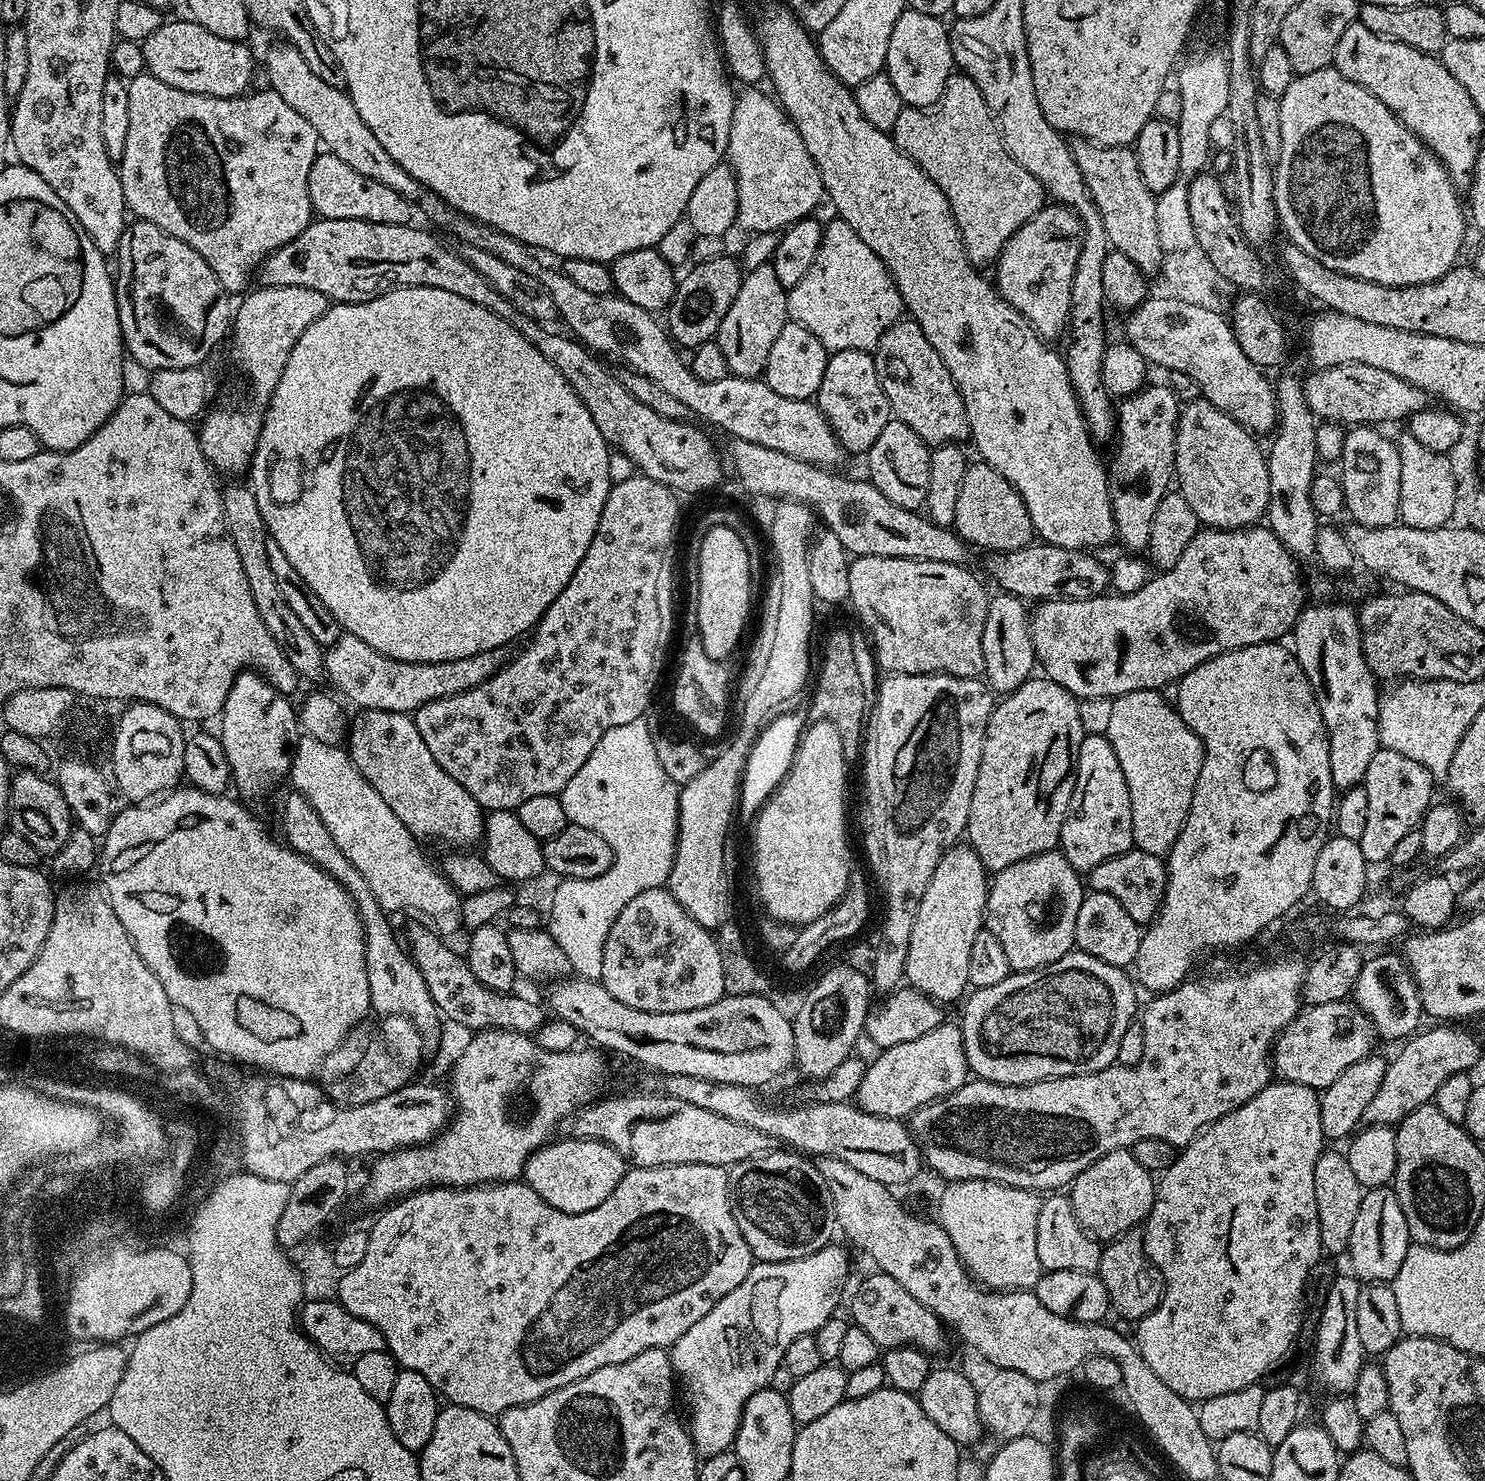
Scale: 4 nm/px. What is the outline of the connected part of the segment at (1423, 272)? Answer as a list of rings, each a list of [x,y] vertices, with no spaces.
[[[1333,66],[1314,70],[1314,74],[1296,75],[1294,82],[1290,82],[1290,86],[1286,89],[1286,94],[1282,94],[1278,99],[1282,114],[1282,146],[1278,153],[1280,161],[1277,159],[1274,164],[1276,218],[1279,227],[1288,235],[1285,237],[1291,243],[1302,246],[1306,254],[1318,258],[1322,266],[1338,270],[1338,274],[1346,274],[1350,278],[1362,278],[1366,282],[1378,282],[1391,288],[1429,284],[1457,267],[1459,260],[1456,259],[1459,258],[1460,247],[1464,244],[1464,228],[1466,232],[1466,208],[1462,203],[1461,193],[1452,183],[1443,162],[1387,106],[1378,102],[1378,98],[1374,98],[1370,90],[1350,82],[1350,78],[1346,78]]]

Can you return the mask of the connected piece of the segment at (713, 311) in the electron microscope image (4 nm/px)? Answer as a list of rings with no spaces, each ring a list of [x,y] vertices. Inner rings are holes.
[[[721,254],[710,262],[693,263],[685,276],[679,277],[676,293],[666,309],[666,331],[681,349],[695,350],[702,342],[713,339],[738,294],[742,279],[742,265],[735,255]],[[684,347],[684,348],[683,348]]]

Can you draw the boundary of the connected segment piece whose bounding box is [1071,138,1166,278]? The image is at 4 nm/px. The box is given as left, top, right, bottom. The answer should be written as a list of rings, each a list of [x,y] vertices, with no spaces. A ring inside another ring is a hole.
[[[1079,138],[1071,141],[1072,153],[1082,170],[1082,178],[1092,195],[1092,201],[1102,214],[1108,243],[1115,251],[1126,254],[1130,262],[1138,266],[1145,277],[1152,278],[1165,266],[1165,251],[1158,238],[1158,210],[1156,196],[1142,182],[1142,170],[1138,170],[1138,158],[1131,147],[1093,144]]]

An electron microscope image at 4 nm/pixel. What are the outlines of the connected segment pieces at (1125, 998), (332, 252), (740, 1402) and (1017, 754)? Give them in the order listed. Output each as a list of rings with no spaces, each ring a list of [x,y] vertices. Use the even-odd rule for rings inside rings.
[[[1073,950],[1067,952],[1062,958],[1058,958],[1058,962],[1050,962],[1045,968],[1035,968],[1029,972],[1012,972],[1005,980],[998,982],[998,986],[986,986],[985,988],[975,989],[971,993],[973,996],[970,997],[971,995],[969,995],[963,1001],[963,1004],[965,1003],[964,1017],[959,1017],[958,1020],[960,1033],[964,1039],[964,1053],[966,1054],[969,1073],[973,1077],[989,1080],[990,1082],[998,1082],[999,1084],[1029,1084],[1039,1080],[1090,1074],[1091,1072],[1111,1068],[1116,1063],[1118,1045],[1122,1042],[1122,1033],[1126,1031],[1126,1026],[1130,1026],[1130,1022],[1137,1019],[1138,1016],[1138,1004],[1136,1008],[1137,985],[1134,983],[1131,975],[1129,975],[1130,977],[1127,976],[1128,974],[1123,968],[1110,966],[1090,954]]]
[[[319,218],[313,219],[306,230],[302,230],[302,234],[298,234],[298,238],[294,238],[290,242],[286,242],[284,246],[278,250],[274,250],[267,256],[264,263],[258,269],[258,280],[265,288],[270,286],[306,286],[310,290],[318,290],[322,295],[327,296],[329,301],[339,302],[342,304],[361,304],[367,300],[372,300],[376,296],[381,296],[387,292],[391,292],[394,288],[437,288],[438,290],[450,290],[450,294],[458,294],[458,298],[470,298],[470,302],[478,302],[478,306],[486,306],[486,310],[490,310],[494,314],[498,314],[506,322],[510,322],[513,326],[522,333],[524,337],[538,350],[538,354],[542,354],[542,358],[546,358],[546,362],[553,364],[558,370],[558,374],[562,374],[562,378],[566,378],[566,382],[570,382],[570,386],[574,390],[574,394],[578,394],[578,398],[582,402],[582,406],[586,406],[586,410],[590,410],[590,418],[594,418],[594,426],[598,426],[598,430],[602,430],[602,438],[615,451],[622,452],[624,456],[630,458],[633,469],[639,475],[649,476],[654,478],[659,484],[667,484],[669,488],[675,490],[677,493],[683,492],[708,492],[711,488],[716,488],[720,484],[720,479],[724,476],[724,464],[720,461],[720,452],[716,449],[716,444],[703,432],[703,427],[695,428],[694,423],[687,420],[675,420],[674,418],[660,417],[650,407],[644,406],[642,402],[634,398],[630,391],[622,386],[619,375],[608,373],[604,366],[605,361],[601,359],[597,353],[593,352],[591,348],[585,348],[579,340],[573,338],[571,335],[565,334],[563,331],[551,332],[551,327],[545,326],[541,321],[530,318],[526,314],[522,314],[510,302],[506,302],[506,298],[502,298],[498,294],[498,290],[494,290],[494,286],[490,286],[490,282],[486,282],[486,278],[482,278],[482,274],[478,274],[478,270],[474,270],[474,266],[470,266],[465,260],[460,257],[459,251],[444,248],[444,244],[439,240],[439,235],[431,236],[427,232],[429,229],[416,228],[412,224],[375,224],[374,222],[366,222],[365,220],[322,220]]]
[[[827,1244],[806,1258],[753,1263],[750,1274],[746,1274],[739,1286],[734,1286],[726,1298],[712,1307],[710,1314],[698,1318],[698,1322],[694,1322],[694,1326],[690,1326],[682,1338],[670,1345],[672,1370],[682,1389],[683,1399],[684,1396],[688,1399],[686,1427],[692,1433],[697,1457],[722,1454],[735,1445],[744,1403],[758,1394],[758,1390],[771,1385],[774,1370],[782,1367],[790,1342],[794,1342],[794,1338],[813,1335],[826,1321],[833,1319],[836,1299],[848,1280],[849,1249],[839,1248],[838,1244]]]
[[[1030,678],[1007,693],[1001,699],[1004,701],[993,707],[986,726],[978,782],[974,782],[974,798],[970,798],[966,840],[978,854],[982,866],[992,874],[1006,870],[1006,866],[1014,866],[1014,862],[1053,851],[1059,845],[1070,798],[1074,794],[1078,750],[1086,735],[1080,717],[1080,700],[1053,680],[1036,679]]]

